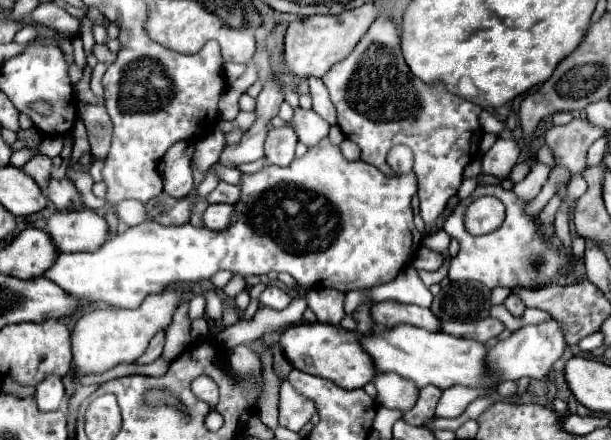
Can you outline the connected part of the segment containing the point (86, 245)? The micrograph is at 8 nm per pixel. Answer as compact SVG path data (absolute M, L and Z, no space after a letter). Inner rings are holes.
M94 210L56 212L48 220L48 234L60 252L94 252L108 238L108 224Z

